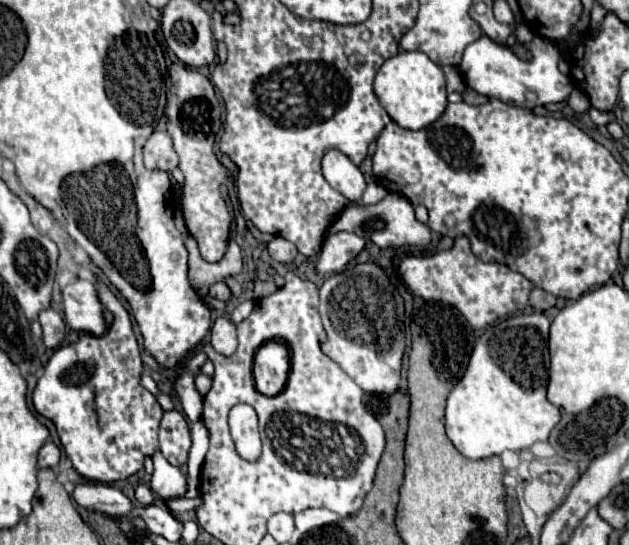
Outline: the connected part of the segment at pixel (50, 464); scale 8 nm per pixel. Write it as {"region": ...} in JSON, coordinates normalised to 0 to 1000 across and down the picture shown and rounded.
{"region":[[[75,807],[72,818],[62,826],[62,855],[65,859],[91,859],[94,837],[97,837],[94,818],[87,818],[81,807]]]}

